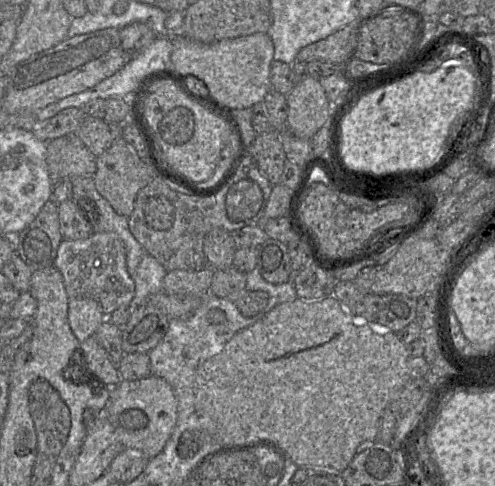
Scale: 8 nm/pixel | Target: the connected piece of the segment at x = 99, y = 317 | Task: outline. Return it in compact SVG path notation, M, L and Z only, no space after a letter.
M93 298L69 299L68 321L80 344L93 336L106 318L97 300Z

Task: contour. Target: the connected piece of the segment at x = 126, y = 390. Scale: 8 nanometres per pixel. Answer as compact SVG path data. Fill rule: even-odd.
M152 374L134 381L122 379L117 386L112 387L105 413L123 449L139 452L151 459L164 449L173 433L178 418L178 404L171 385Z

